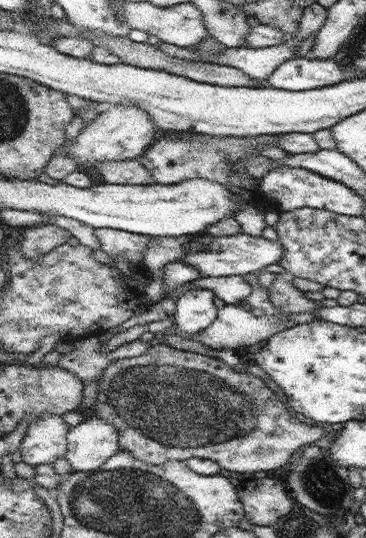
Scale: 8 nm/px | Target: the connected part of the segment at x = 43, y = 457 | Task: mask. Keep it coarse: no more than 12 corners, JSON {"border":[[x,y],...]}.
{"border":[[44,412],[28,424],[20,444],[32,468],[66,454],[70,426]]}

